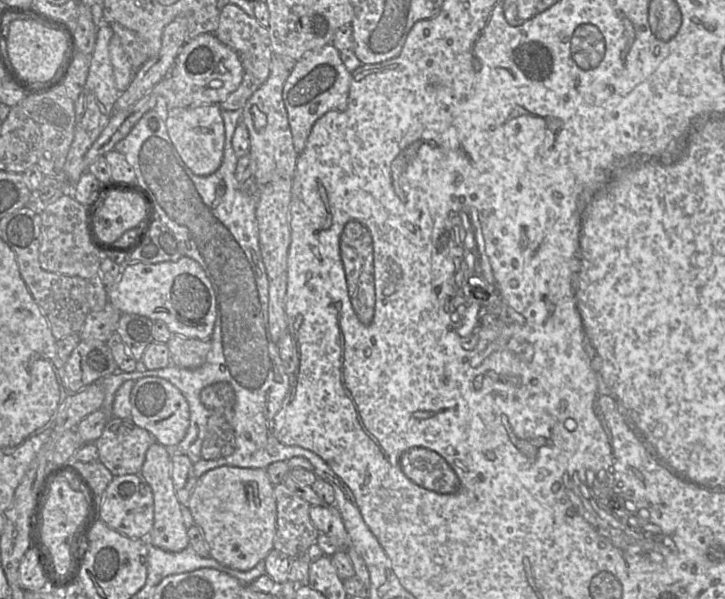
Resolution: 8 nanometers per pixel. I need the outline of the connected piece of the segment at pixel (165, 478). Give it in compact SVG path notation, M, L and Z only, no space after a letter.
M153 443L145 457L141 477L150 485L154 498L154 524L148 535L141 540L168 552L180 552L190 546L188 529L186 528L172 480L171 456L161 444Z

